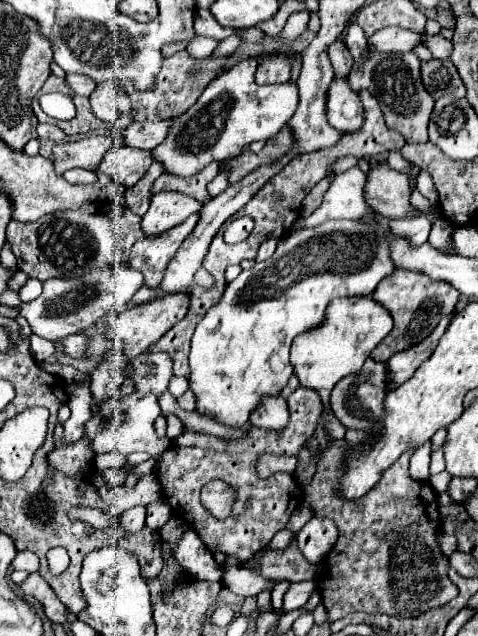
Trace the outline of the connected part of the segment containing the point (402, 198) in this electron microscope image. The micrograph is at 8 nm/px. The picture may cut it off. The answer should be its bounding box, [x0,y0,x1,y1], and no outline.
[365,164,437,222]

